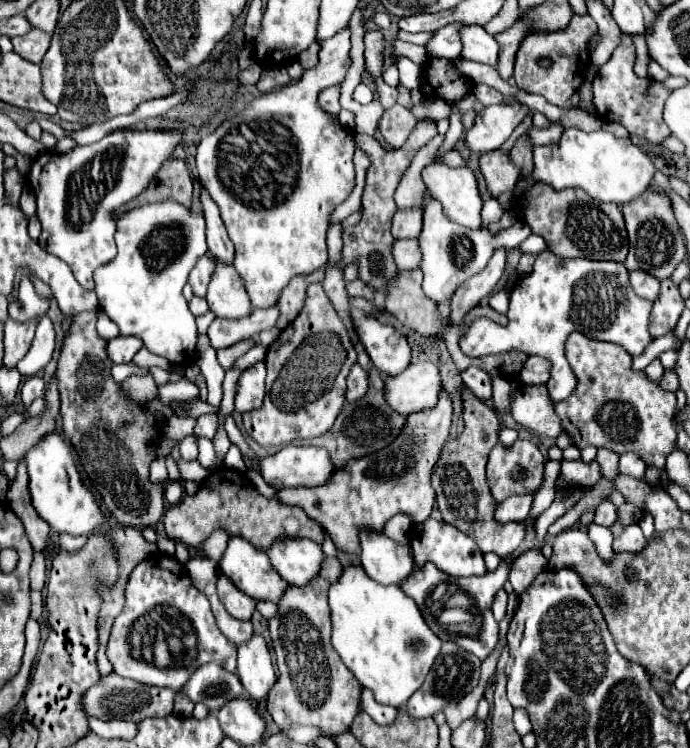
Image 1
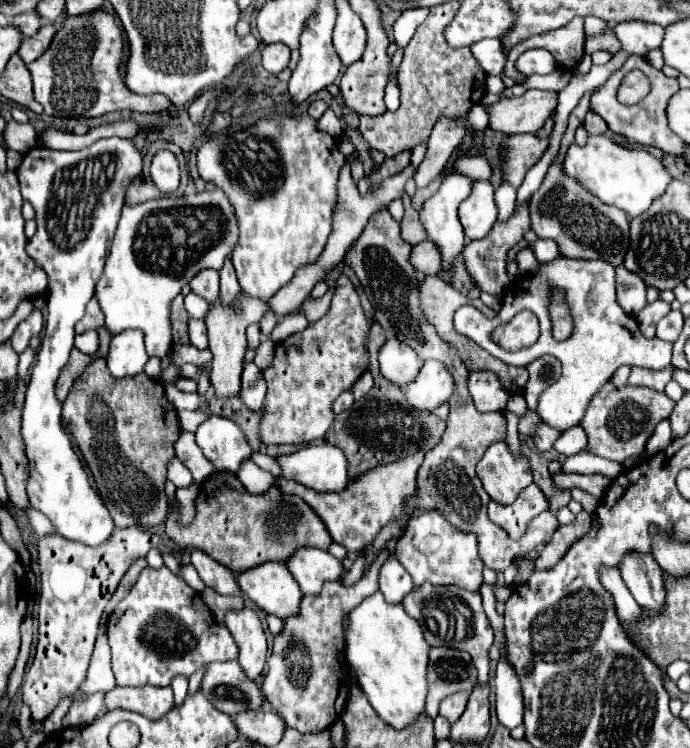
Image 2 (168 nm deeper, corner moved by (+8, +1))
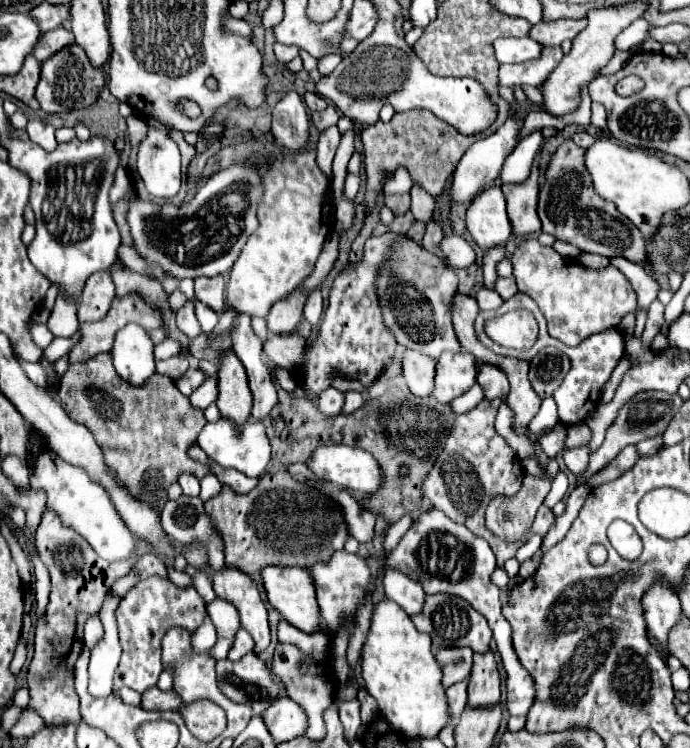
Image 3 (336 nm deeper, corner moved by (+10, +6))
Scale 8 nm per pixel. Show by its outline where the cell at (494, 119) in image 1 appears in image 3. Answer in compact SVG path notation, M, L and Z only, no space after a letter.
M633 1L629 5L621 5L615 9L593 9L587 13L587 27L577 35L577 39L573 39L573 47L569 51L567 57L563 57L563 61L553 69L553 73L547 77L545 83L541 83L539 91L543 95L543 105L541 109L545 109L551 115L565 115L569 111L575 111L579 105L579 87L587 85L595 71L601 69L603 65L607 65L607 61L613 55L613 39L627 27L631 25L635 19L639 19L645 11L645 3L643 1Z

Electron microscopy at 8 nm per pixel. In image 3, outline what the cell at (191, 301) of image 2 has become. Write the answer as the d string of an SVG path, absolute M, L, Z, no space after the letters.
M193 299L193 303L195 303L195 309L197 309L197 319L199 319L199 323L201 323L201 329L203 329L205 333L209 333L209 331L217 325L219 315L213 313L213 309L209 309L207 305L201 305L201 301L197 301L197 299Z

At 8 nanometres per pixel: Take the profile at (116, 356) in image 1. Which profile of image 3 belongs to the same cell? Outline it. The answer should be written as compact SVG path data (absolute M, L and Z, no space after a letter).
M129 323L117 331L111 357L117 373L133 385L141 385L155 373L153 343L137 323Z

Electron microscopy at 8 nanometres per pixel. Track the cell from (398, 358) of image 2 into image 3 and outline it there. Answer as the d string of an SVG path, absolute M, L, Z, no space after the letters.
M407 351L401 363L401 375L407 383L409 391L419 397L427 397L433 391L433 375L435 375L435 359Z

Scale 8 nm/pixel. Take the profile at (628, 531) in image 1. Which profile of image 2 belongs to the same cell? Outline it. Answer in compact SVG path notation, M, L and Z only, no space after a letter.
M629 554L623 560L623 566L619 566L619 570L631 596L637 600L639 606L649 612L663 612L667 588L663 570L653 556Z

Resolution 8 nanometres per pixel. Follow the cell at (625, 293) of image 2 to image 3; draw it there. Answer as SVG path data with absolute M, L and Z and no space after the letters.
M525 239L521 241L521 245L515 249L513 257L513 275L517 279L517 287L521 293L527 293L541 309L541 313L547 319L547 327L549 327L549 335L559 339L561 343L575 347L579 345L585 337L611 329L615 325L619 325L619 321L637 309L637 293L633 291L631 283L627 281L627 277L613 265L609 265L603 271L587 271L581 265L577 265L573 259L561 257L557 255L551 247L543 247L537 239Z

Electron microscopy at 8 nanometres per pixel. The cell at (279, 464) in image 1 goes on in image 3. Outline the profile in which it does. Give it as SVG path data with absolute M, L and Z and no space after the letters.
M319 445L307 467L321 479L335 483L337 487L351 489L357 495L371 493L381 483L381 473L377 461L371 453L347 445Z

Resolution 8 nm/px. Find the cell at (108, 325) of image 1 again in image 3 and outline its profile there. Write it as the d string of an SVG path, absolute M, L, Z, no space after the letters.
M77 331L73 337L57 337L53 339L53 343L43 351L43 355L47 355L51 361L61 359L63 355L67 355L71 351L73 345L77 345L77 341L81 339L81 331Z

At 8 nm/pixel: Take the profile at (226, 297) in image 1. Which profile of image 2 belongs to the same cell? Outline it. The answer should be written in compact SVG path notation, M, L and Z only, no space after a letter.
M243 294L237 304L233 306L223 306L219 300L211 304L209 316L205 320L207 330L209 330L209 350L213 354L211 362L211 386L217 398L231 398L239 396L241 392L241 372L243 372L243 356L247 350L247 338L245 338L245 328L253 322L259 322L265 314L269 312L269 304L257 298L247 298Z

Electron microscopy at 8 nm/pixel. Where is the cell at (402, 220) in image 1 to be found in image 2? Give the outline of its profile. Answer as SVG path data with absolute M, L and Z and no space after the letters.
M403 193L401 200L404 206L403 222L401 222L401 234L403 240L411 242L411 246L417 246L419 242L427 240L427 232L419 220L419 214L413 210L411 199L407 193Z

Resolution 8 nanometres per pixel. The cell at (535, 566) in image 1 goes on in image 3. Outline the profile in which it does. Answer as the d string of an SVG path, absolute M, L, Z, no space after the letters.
M465 681L455 683L445 693L447 693L447 703L449 703L449 715L457 719L467 703L467 683Z

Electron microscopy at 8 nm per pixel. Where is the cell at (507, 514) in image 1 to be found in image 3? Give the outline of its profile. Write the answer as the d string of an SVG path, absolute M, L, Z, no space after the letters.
M527 475L521 489L511 497L493 497L485 511L487 529L505 541L519 541L527 535L537 509L551 489L549 479Z

